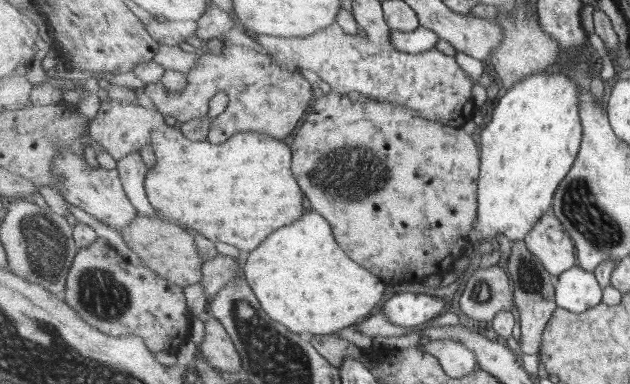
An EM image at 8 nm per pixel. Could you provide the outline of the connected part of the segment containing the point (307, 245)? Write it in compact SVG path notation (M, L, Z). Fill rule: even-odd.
M312 207L298 221L275 231L257 249L244 256L244 274L261 302L263 310L275 321L285 324L290 332L304 336L333 334L366 319L386 295L385 282L367 267L355 262L335 238L334 227Z

